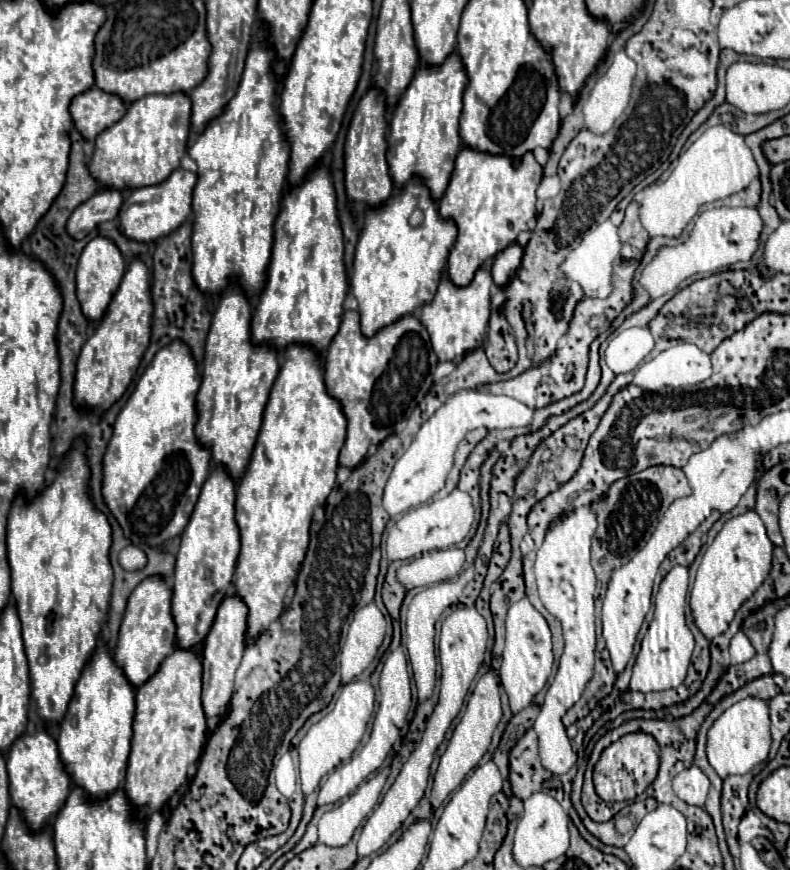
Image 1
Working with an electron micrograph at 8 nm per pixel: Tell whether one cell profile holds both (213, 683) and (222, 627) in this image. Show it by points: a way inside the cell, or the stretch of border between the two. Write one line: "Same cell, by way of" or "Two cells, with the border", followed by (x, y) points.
Same cell, by way of (219, 660)

